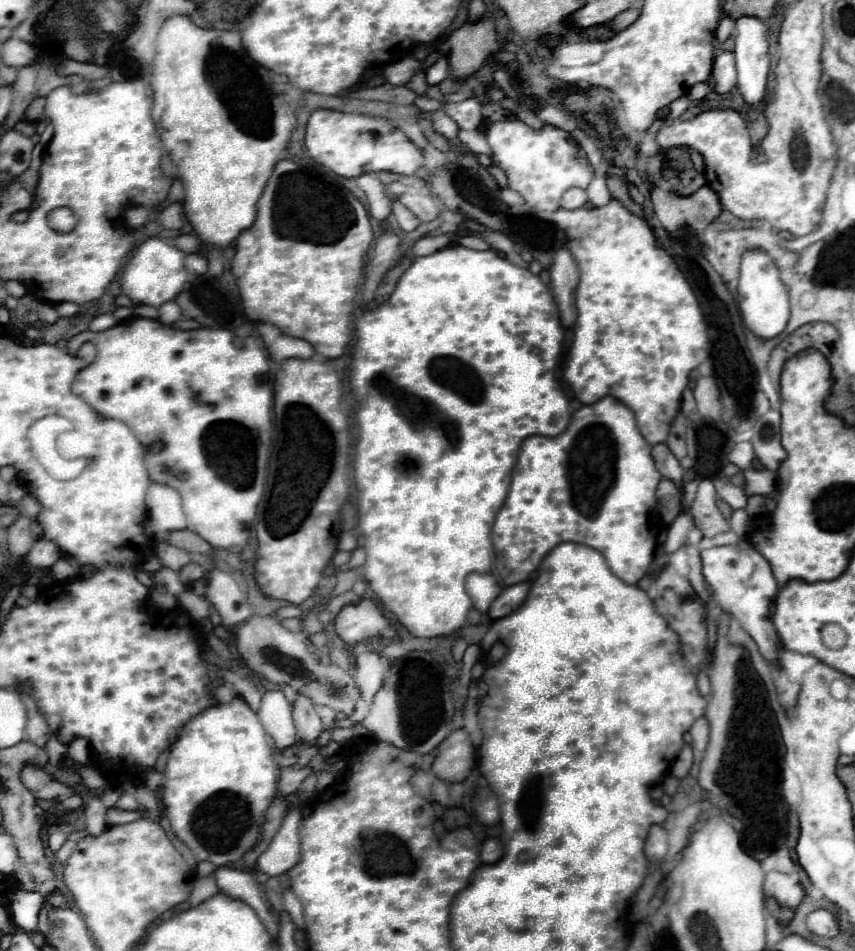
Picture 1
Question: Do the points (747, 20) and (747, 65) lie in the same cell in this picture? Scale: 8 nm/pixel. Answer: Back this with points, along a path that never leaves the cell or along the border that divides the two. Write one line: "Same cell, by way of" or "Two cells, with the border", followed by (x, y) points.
Same cell, by way of (742, 43)

